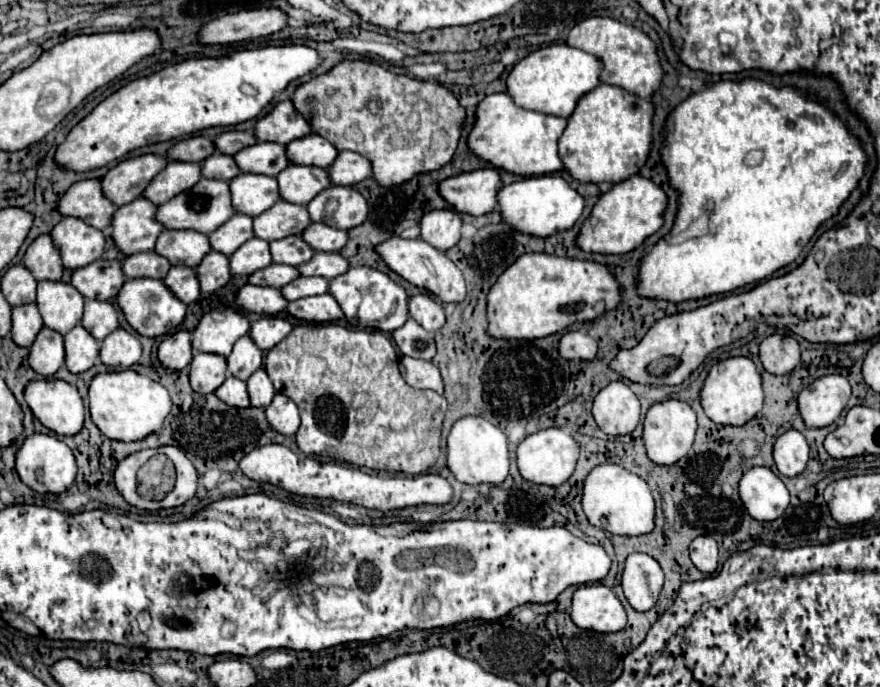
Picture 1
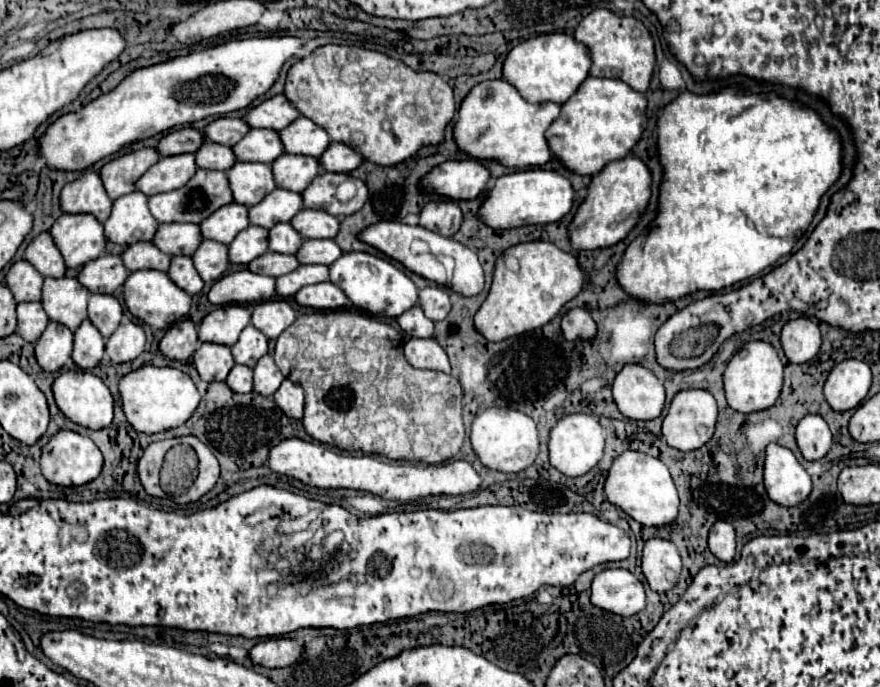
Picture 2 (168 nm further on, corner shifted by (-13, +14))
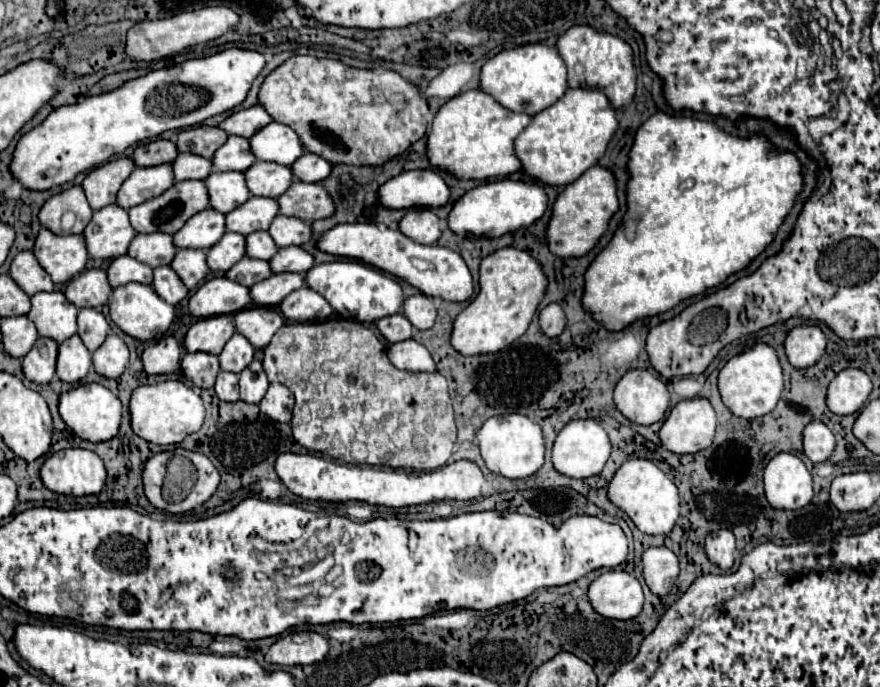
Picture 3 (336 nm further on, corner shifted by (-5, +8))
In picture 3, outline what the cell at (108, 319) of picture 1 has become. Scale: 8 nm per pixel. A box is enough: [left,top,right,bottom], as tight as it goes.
[77,309,109,353]

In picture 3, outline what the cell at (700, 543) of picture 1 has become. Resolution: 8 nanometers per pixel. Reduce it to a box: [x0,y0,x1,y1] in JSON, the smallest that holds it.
[705,529,735,569]

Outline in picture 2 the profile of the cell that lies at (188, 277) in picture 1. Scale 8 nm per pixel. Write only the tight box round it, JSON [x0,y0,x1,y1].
[169,255,203,295]

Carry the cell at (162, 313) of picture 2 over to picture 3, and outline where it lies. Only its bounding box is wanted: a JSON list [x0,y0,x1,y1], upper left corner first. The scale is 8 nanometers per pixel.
[109,283,175,341]

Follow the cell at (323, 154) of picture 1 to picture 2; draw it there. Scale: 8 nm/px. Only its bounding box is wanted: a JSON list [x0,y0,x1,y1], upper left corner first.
[281,117,331,157]

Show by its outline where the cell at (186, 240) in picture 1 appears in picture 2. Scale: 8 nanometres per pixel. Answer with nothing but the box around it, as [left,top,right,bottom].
[153,223,201,255]

